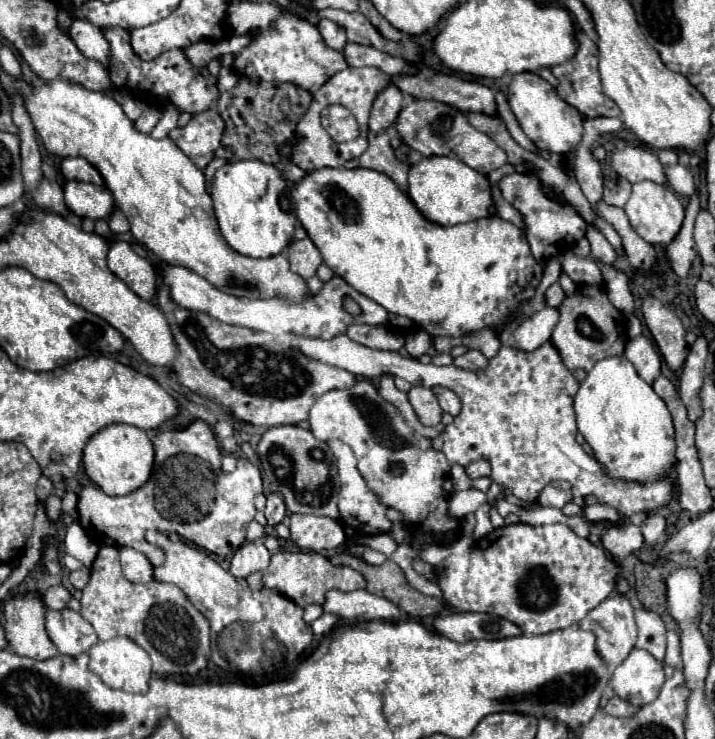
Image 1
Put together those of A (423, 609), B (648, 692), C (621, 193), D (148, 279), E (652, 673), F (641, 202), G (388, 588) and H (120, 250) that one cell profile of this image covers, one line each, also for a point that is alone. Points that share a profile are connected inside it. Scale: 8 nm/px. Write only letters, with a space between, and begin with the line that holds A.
A G
B E
C
D H
F

